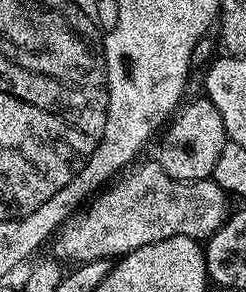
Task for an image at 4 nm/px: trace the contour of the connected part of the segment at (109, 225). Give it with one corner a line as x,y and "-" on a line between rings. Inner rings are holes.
150,159
147,165
142,165
139,169
133,169
118,179
123,181
115,180
105,192
95,196
73,220
63,224
55,232
52,246
54,245
53,256
57,260
63,263
81,263
105,257
117,259
140,247
148,247
148,243
160,243
160,239
172,239
176,235
195,239
211,237
226,222
228,195
212,179
177,181
168,176
164,167
154,159

